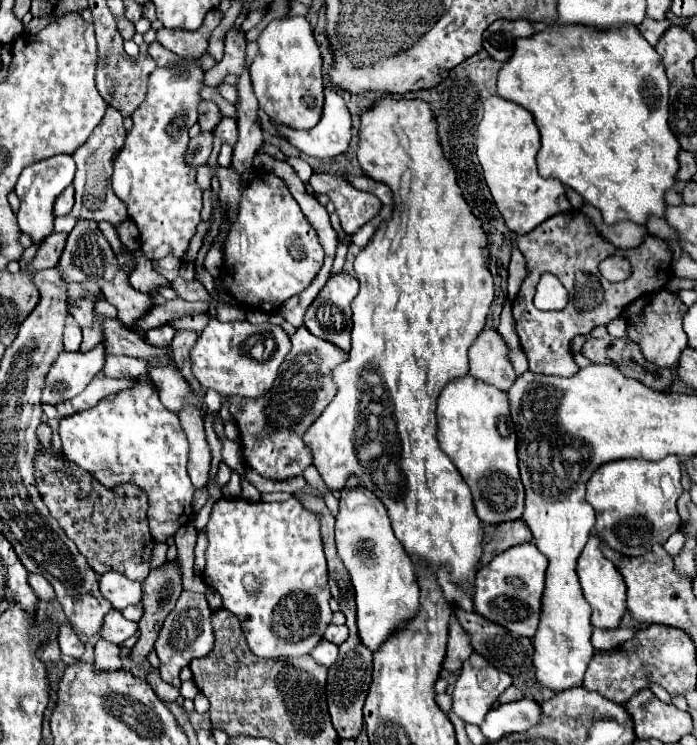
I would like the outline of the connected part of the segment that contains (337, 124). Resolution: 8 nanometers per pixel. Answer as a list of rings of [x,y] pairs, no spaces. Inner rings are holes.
[[[328,84],[324,91],[324,109],[322,109],[322,117],[318,121],[318,125],[314,125],[312,129],[292,129],[288,125],[276,123],[272,121],[272,125],[276,127],[276,131],[280,135],[284,135],[288,139],[288,143],[292,143],[294,147],[298,147],[302,153],[312,155],[312,157],[320,157],[320,159],[330,159],[336,157],[340,153],[346,151],[348,143],[350,143],[350,129],[352,129],[352,119],[348,113],[348,107],[344,107],[344,99],[340,97],[339,92]]]

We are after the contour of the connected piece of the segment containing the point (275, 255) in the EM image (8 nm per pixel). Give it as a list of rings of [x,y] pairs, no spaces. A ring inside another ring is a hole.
[[[256,171],[254,181],[246,187],[240,211],[236,223],[232,223],[226,247],[224,247],[224,269],[222,269],[222,281],[230,295],[236,297],[238,303],[248,303],[252,309],[262,309],[266,313],[274,313],[284,301],[304,291],[310,281],[316,277],[324,261],[324,249],[318,241],[316,229],[310,225],[310,221],[300,211],[298,203],[290,195],[288,187],[282,179],[278,179],[272,173]]]

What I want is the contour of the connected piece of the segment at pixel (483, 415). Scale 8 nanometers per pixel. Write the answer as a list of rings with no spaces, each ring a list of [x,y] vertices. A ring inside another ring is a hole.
[[[466,375],[464,379],[456,379],[444,387],[438,397],[438,443],[458,467],[460,475],[468,483],[474,495],[474,507],[478,517],[484,523],[504,523],[516,521],[524,513],[524,487],[518,473],[518,457],[516,457],[516,431],[508,409],[508,395],[496,391],[496,387],[488,383],[480,383]]]

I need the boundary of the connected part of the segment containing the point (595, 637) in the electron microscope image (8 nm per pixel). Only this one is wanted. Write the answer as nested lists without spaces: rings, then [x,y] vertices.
[[[624,627],[615,630],[593,628],[591,642],[595,649],[614,649],[620,643],[631,639],[632,631],[636,631],[636,629],[634,627]]]

